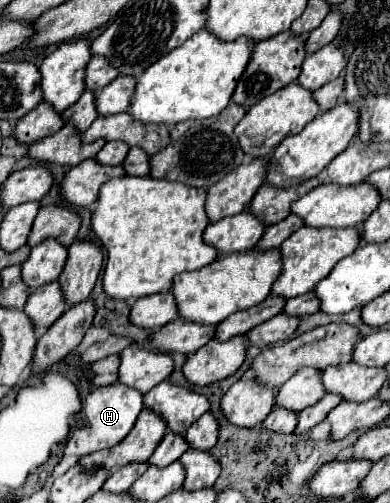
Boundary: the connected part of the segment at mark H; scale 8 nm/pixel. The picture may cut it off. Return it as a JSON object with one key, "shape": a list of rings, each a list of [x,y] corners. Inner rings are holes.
{"shape":[[[112,384],[112,386],[102,386],[96,388],[88,394],[86,404],[84,404],[84,414],[86,414],[86,426],[74,430],[74,434],[66,442],[66,454],[76,454],[76,456],[86,456],[96,450],[112,448],[118,442],[126,438],[126,434],[132,430],[140,410],[144,408],[142,404],[142,394],[126,384]]]}

